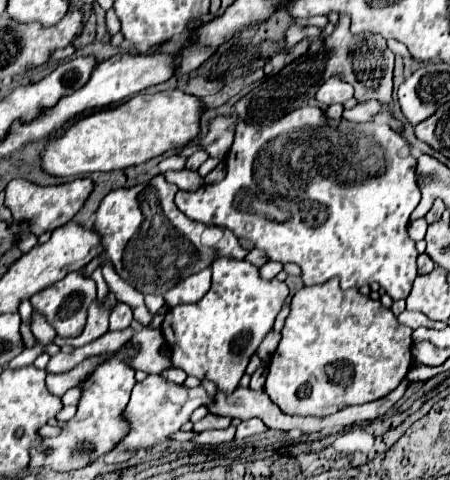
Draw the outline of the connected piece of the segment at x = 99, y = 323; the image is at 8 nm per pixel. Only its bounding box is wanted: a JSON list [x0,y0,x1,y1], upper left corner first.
[54,293,116,348]

